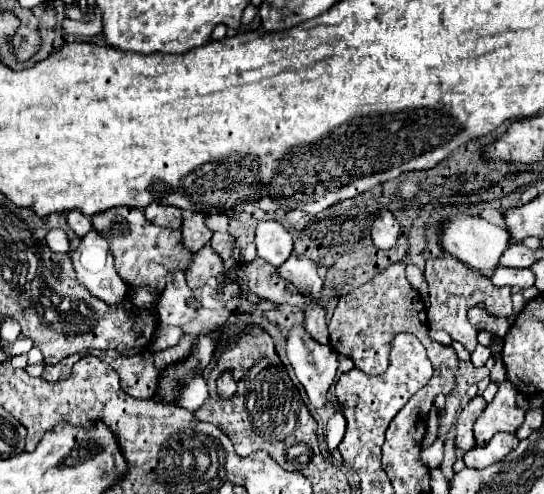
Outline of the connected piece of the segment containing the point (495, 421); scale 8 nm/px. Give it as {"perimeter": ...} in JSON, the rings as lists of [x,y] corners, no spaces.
{"perimeter":[[[496,360],[496,366],[490,370],[490,378],[496,378],[498,392],[486,410],[474,422],[476,444],[486,444],[498,432],[516,432],[524,420],[524,410],[516,404],[516,388],[506,378],[506,368],[502,360]]]}

